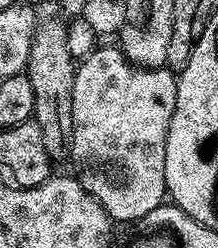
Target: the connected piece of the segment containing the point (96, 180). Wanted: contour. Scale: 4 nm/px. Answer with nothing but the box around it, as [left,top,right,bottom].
[69,46,177,225]

